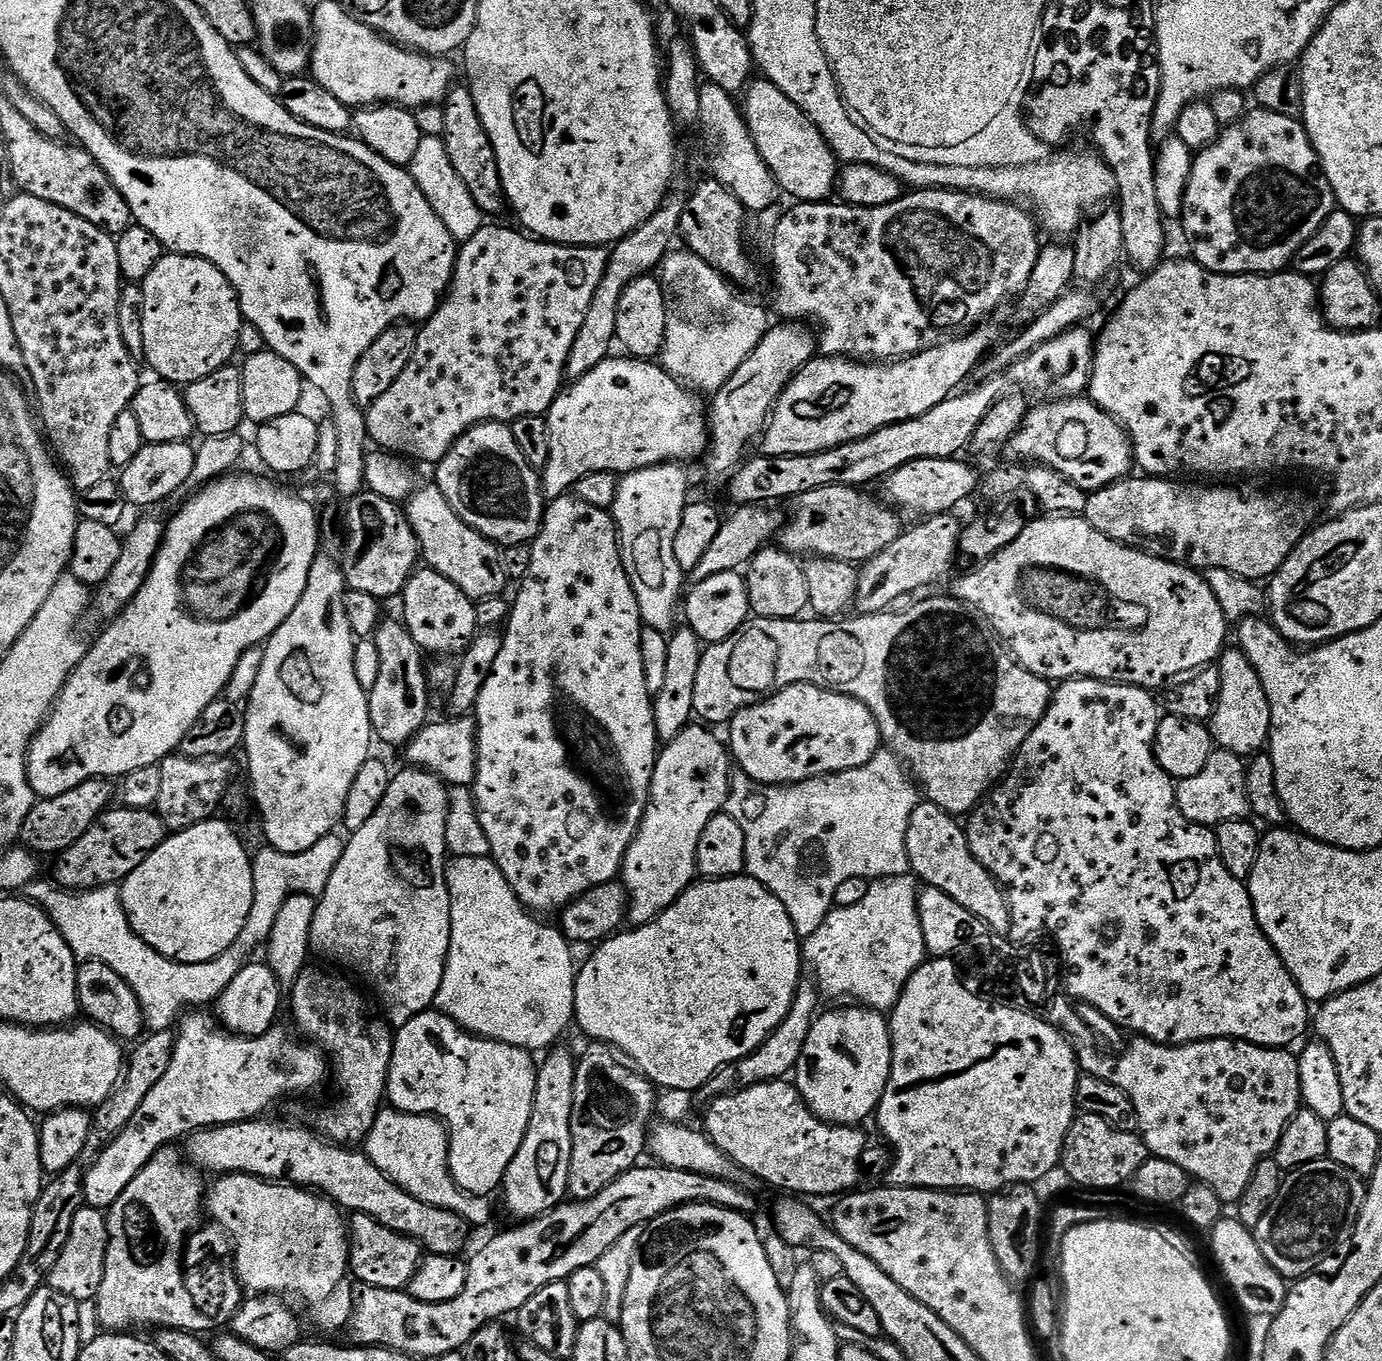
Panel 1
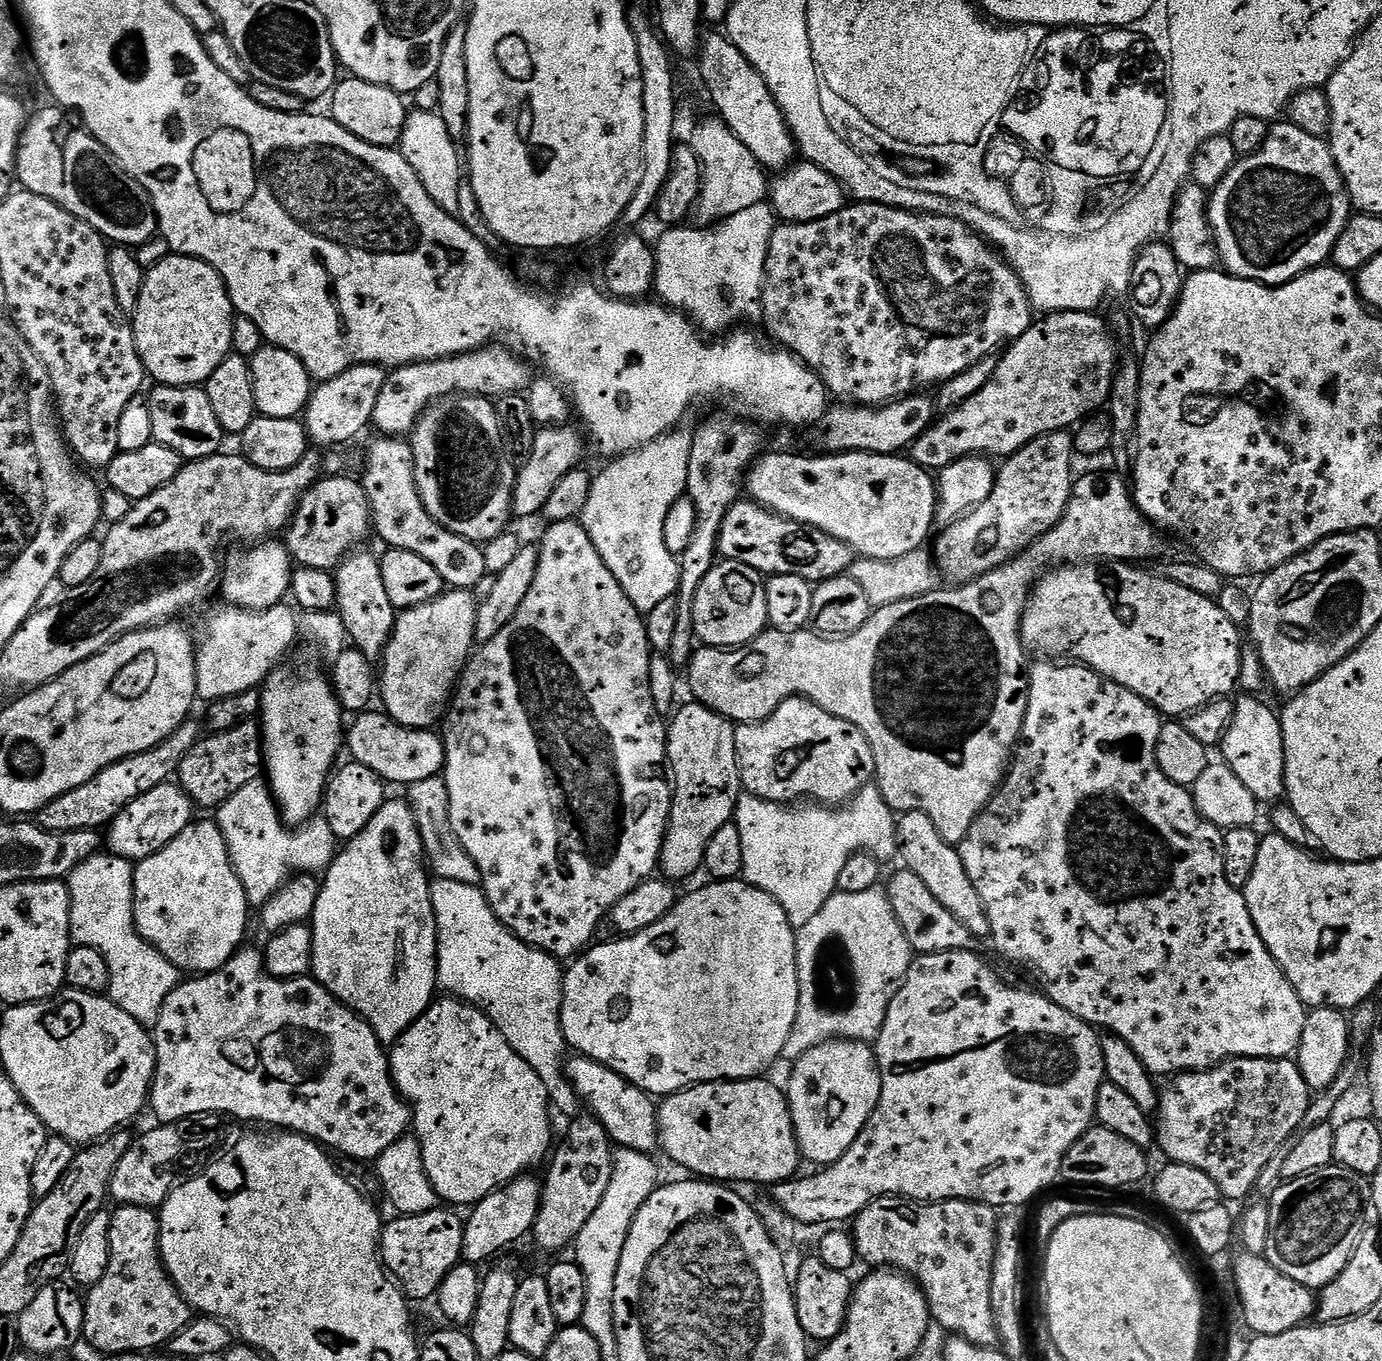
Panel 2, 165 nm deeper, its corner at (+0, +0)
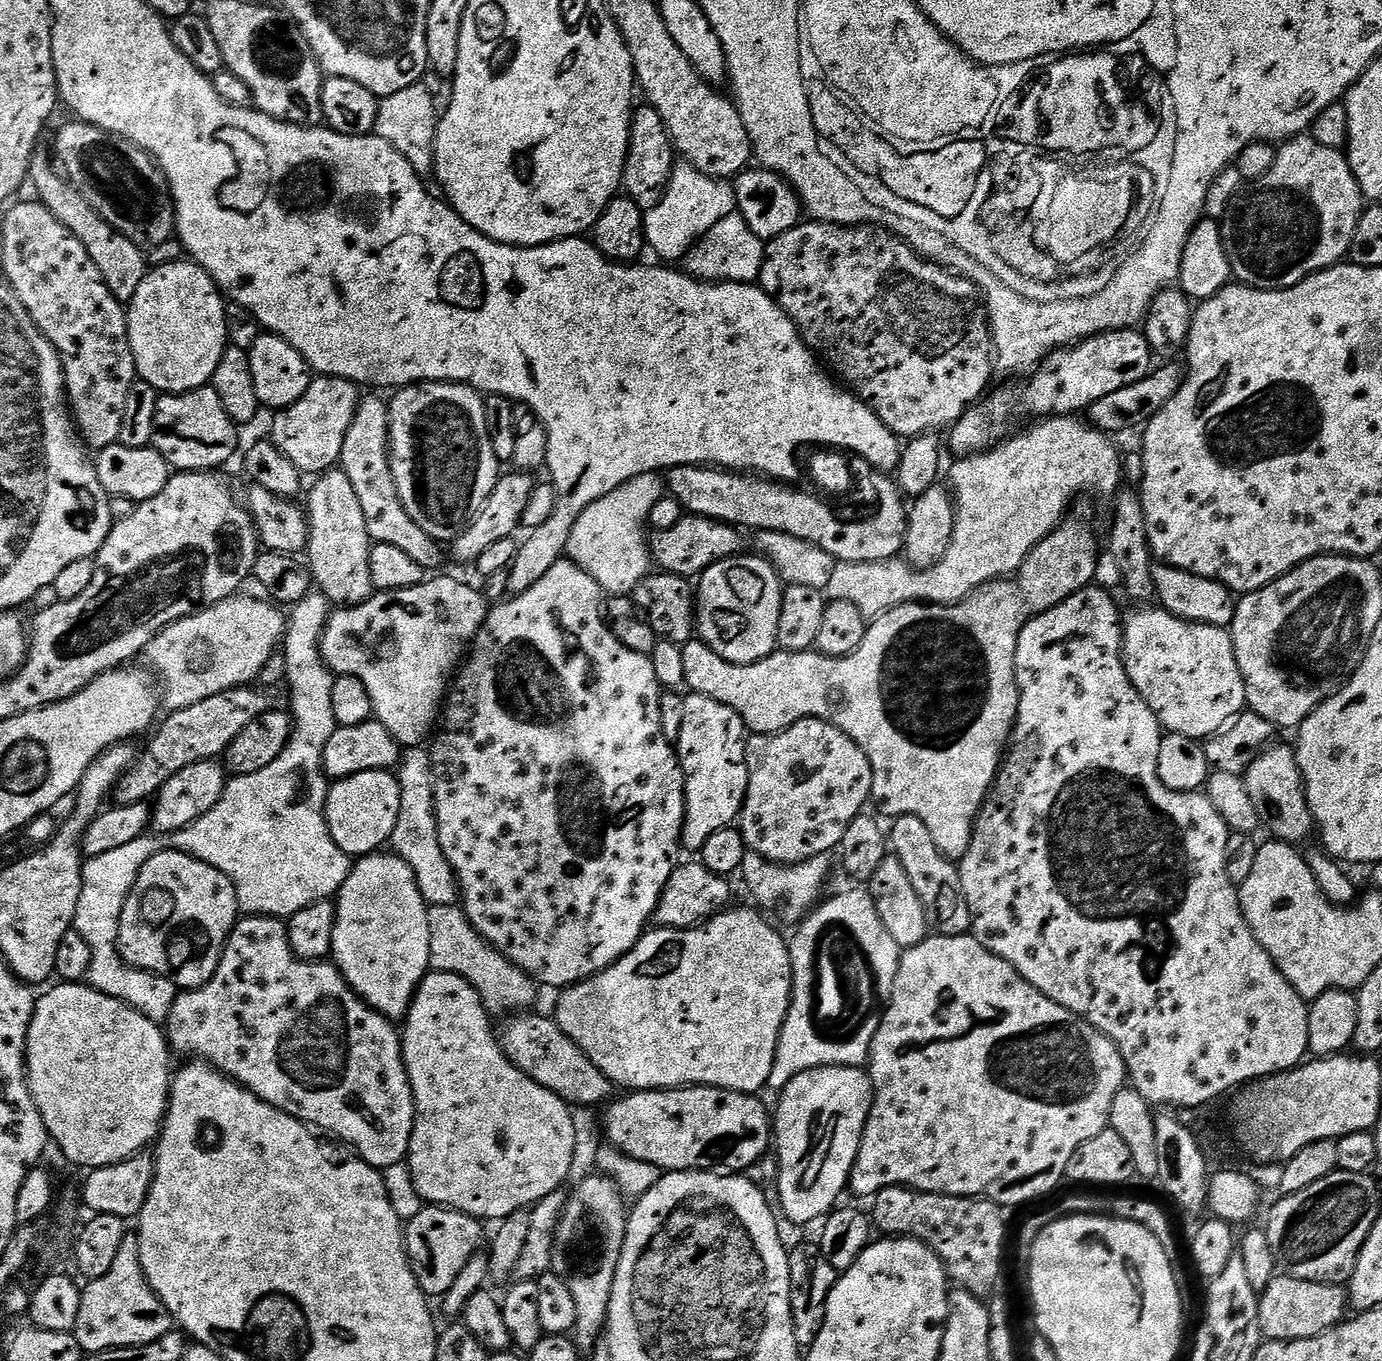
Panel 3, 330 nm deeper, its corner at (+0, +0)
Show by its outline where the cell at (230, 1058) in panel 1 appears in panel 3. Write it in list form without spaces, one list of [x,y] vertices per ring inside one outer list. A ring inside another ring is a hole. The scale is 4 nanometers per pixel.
[[[246,916],[237,919],[232,927],[214,978],[210,978],[206,986],[184,990],[177,995],[166,1021],[166,1039],[171,1051],[188,1056],[184,1058],[195,1058],[213,1064],[220,1072],[225,1072],[227,1076],[238,1081],[243,1088],[249,1088],[259,1100],[264,1100],[270,1106],[298,1118],[313,1129],[331,1134],[337,1141],[347,1144],[349,1148],[359,1152],[371,1168],[383,1170],[395,1164],[405,1163],[416,1121],[416,1099],[404,1065],[404,1045],[397,1025],[382,1013],[373,1010],[369,1004],[365,1004],[359,994],[348,985],[335,963],[327,959],[302,960],[296,956],[288,937],[288,925],[283,919],[279,920],[276,916]]]

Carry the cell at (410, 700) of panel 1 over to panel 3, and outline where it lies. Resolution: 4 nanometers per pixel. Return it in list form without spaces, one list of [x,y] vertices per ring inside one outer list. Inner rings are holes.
[[[329,470],[319,477],[320,480],[308,492],[308,546],[306,560],[312,569],[312,582],[324,597],[334,606],[351,606],[366,602],[374,595],[370,578],[370,554],[374,541],[366,530],[366,514],[358,502],[358,493],[350,483],[350,478],[339,470]]]

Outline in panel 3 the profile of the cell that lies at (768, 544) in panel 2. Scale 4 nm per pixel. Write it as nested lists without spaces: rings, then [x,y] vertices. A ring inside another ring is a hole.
[[[686,514],[681,520],[674,522],[674,526],[670,526],[670,530],[653,531],[648,536],[648,550],[652,554],[653,565],[661,573],[685,578],[699,578],[710,566],[723,560],[729,560],[731,556],[739,556],[745,551],[744,540],[740,536],[743,536],[741,529],[734,528],[731,524],[723,524],[721,520],[711,520],[705,516]]]

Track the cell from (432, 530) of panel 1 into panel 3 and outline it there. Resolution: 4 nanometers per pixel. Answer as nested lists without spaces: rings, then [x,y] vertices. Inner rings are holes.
[[[365,395],[360,405],[356,407],[354,422],[350,422],[350,430],[346,430],[346,442],[342,442],[339,471],[350,478],[354,491],[358,493],[358,502],[362,506],[362,514],[366,514],[366,530],[372,541],[386,546],[398,546],[409,558],[414,558],[418,566],[432,570],[446,560],[446,552],[442,549],[441,541],[435,540],[402,506],[398,498],[398,486],[394,482],[392,461],[388,455],[388,431],[390,430],[390,407],[383,395]]]

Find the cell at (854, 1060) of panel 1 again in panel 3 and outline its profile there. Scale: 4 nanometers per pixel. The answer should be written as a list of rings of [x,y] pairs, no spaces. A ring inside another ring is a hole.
[[[822,1066],[821,1068],[811,1068],[805,1072],[799,1072],[794,1078],[790,1078],[790,1082],[780,1092],[780,1101],[776,1104],[774,1109],[774,1155],[778,1158],[780,1163],[780,1198],[778,1201],[778,1208],[781,1213],[789,1220],[793,1220],[796,1224],[803,1224],[805,1226],[811,1226],[812,1223],[823,1221],[827,1217],[828,1213],[833,1211],[837,1207],[840,1195],[843,1194],[844,1188],[849,1187],[852,1178],[852,1167],[854,1162],[858,1158],[858,1150],[860,1149],[860,1143],[862,1142],[862,1134],[864,1133],[864,1127],[868,1121],[868,1115],[872,1109],[872,1097],[874,1093],[872,1091],[872,1077],[863,1067],[851,1068],[850,1066]]]

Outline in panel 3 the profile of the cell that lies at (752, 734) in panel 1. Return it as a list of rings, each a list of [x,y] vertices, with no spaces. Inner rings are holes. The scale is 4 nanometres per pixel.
[[[803,720],[786,730],[777,732],[775,736],[758,736],[755,734],[747,737],[748,745],[746,746],[746,766],[748,767],[748,793],[744,799],[744,809],[740,812],[738,827],[740,833],[744,836],[745,845],[751,851],[763,857],[764,860],[771,861],[772,864],[804,864],[810,858],[823,856],[839,849],[842,842],[842,834],[846,834],[846,826],[858,815],[865,811],[864,803],[869,803],[872,794],[872,767],[862,754],[862,750],[842,730],[838,730],[827,720]]]

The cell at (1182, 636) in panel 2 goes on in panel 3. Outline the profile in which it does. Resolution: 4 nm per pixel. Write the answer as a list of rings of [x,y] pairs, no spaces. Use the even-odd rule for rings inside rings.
[[[1153,608],[1153,612],[1136,612],[1129,620],[1127,617],[1123,621],[1124,669],[1165,733],[1182,734],[1186,738],[1203,742],[1209,736],[1223,732],[1245,711],[1248,702],[1242,670],[1238,670],[1238,658],[1234,654],[1232,633],[1227,627],[1212,622],[1195,624],[1170,614],[1165,608]]]

